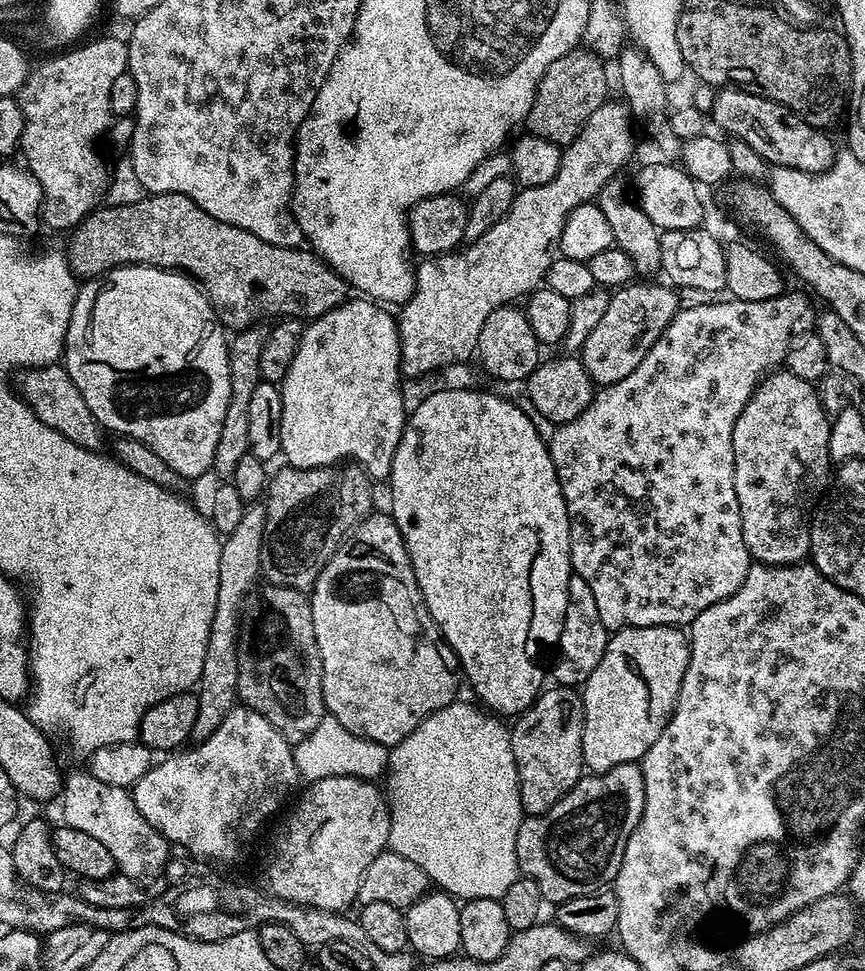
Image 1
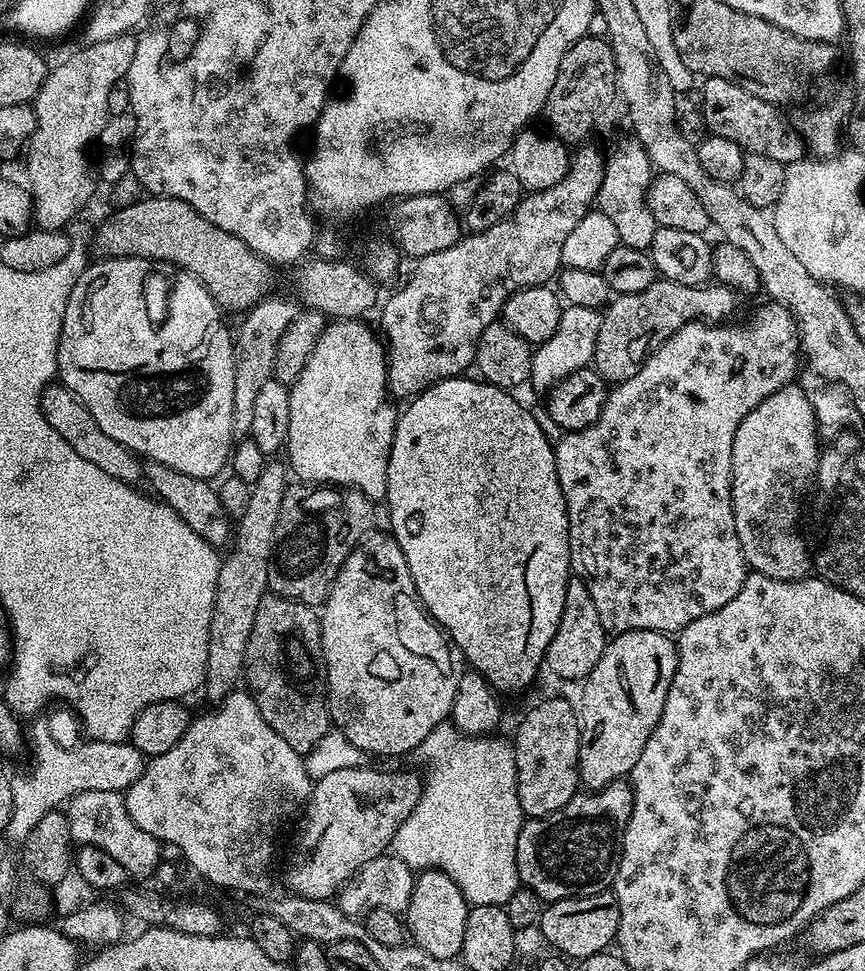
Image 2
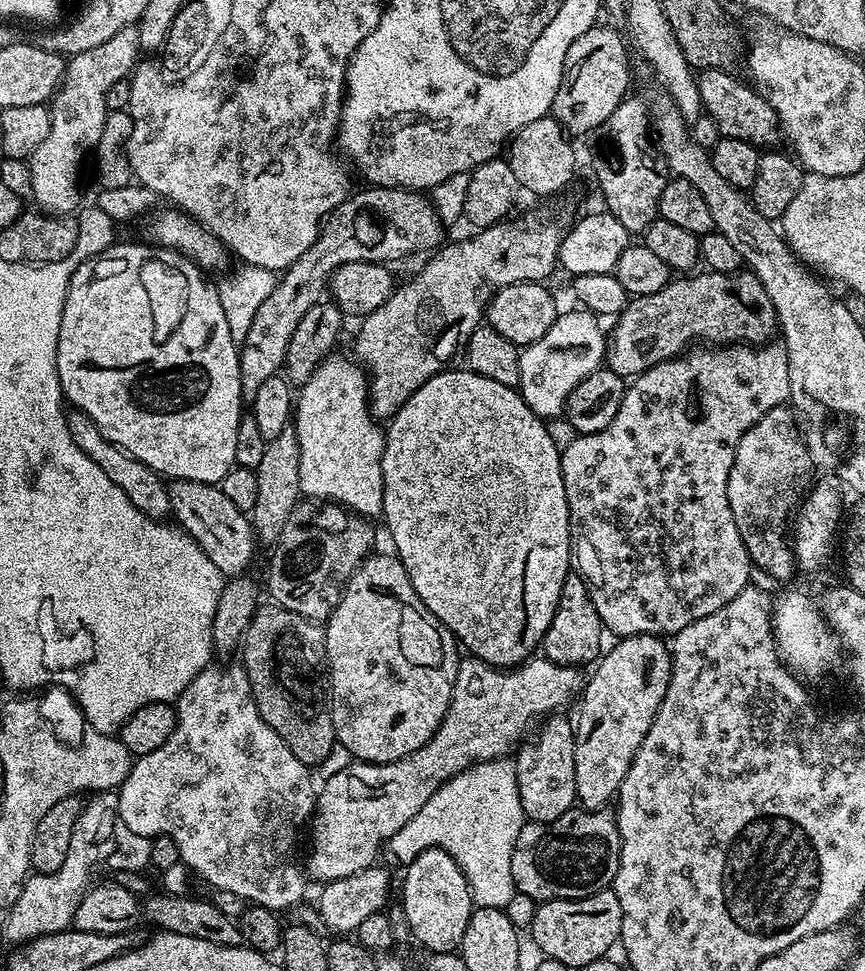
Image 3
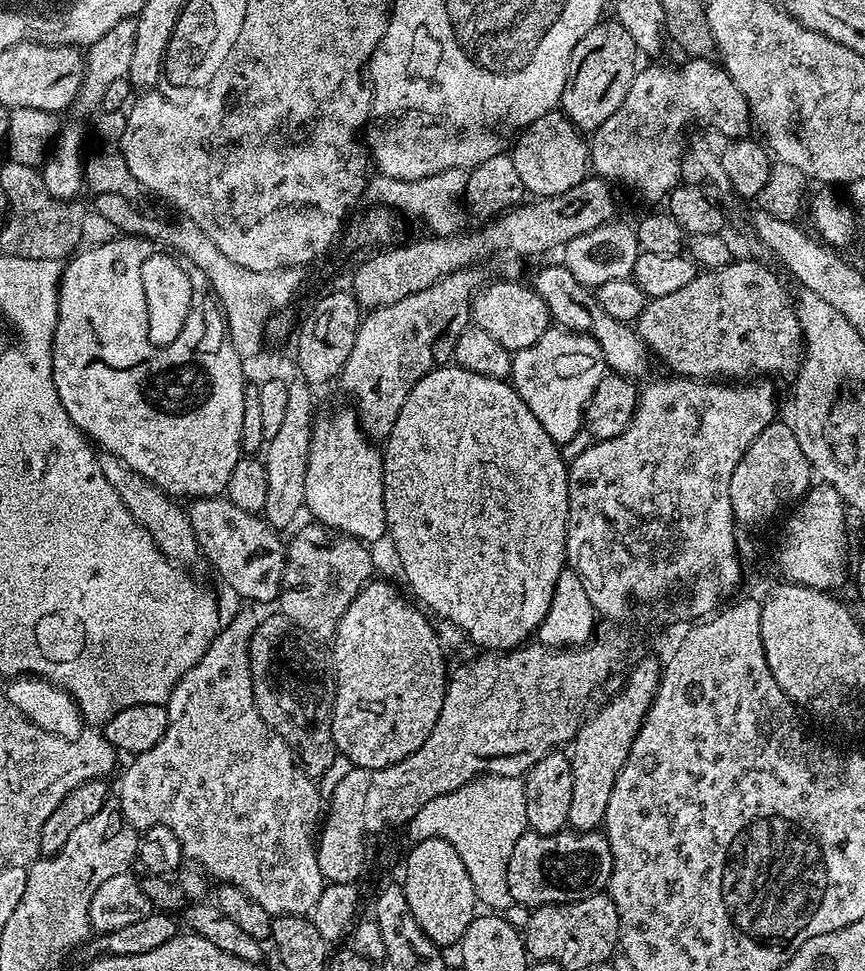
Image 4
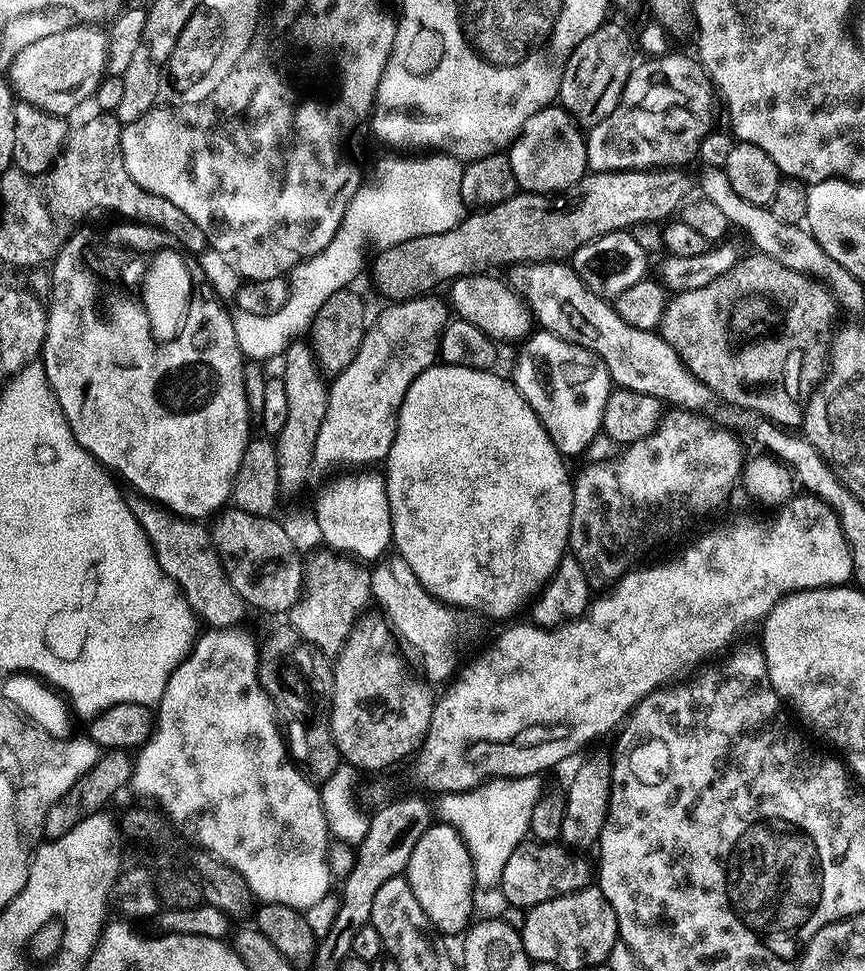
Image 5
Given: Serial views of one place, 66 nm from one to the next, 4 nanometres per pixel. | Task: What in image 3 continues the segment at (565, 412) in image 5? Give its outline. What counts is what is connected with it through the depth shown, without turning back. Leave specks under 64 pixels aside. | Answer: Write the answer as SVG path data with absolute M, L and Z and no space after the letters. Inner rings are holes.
M587 310L579 311L561 311L542 338L519 349L519 394L536 416L548 422L565 415L568 395L606 360L606 332L600 329L601 321Z

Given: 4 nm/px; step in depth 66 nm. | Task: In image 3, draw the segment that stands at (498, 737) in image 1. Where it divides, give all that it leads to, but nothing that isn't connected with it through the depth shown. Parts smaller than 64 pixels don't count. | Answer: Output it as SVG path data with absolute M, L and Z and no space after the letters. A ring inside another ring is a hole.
M508 758L481 760L465 772L451 776L434 798L430 798L430 802L426 802L426 806L387 841L386 848L404 866L431 848L446 850L446 854L458 862L462 874L466 874L473 905L504 909L517 892L510 874L510 858L525 823L515 763Z

